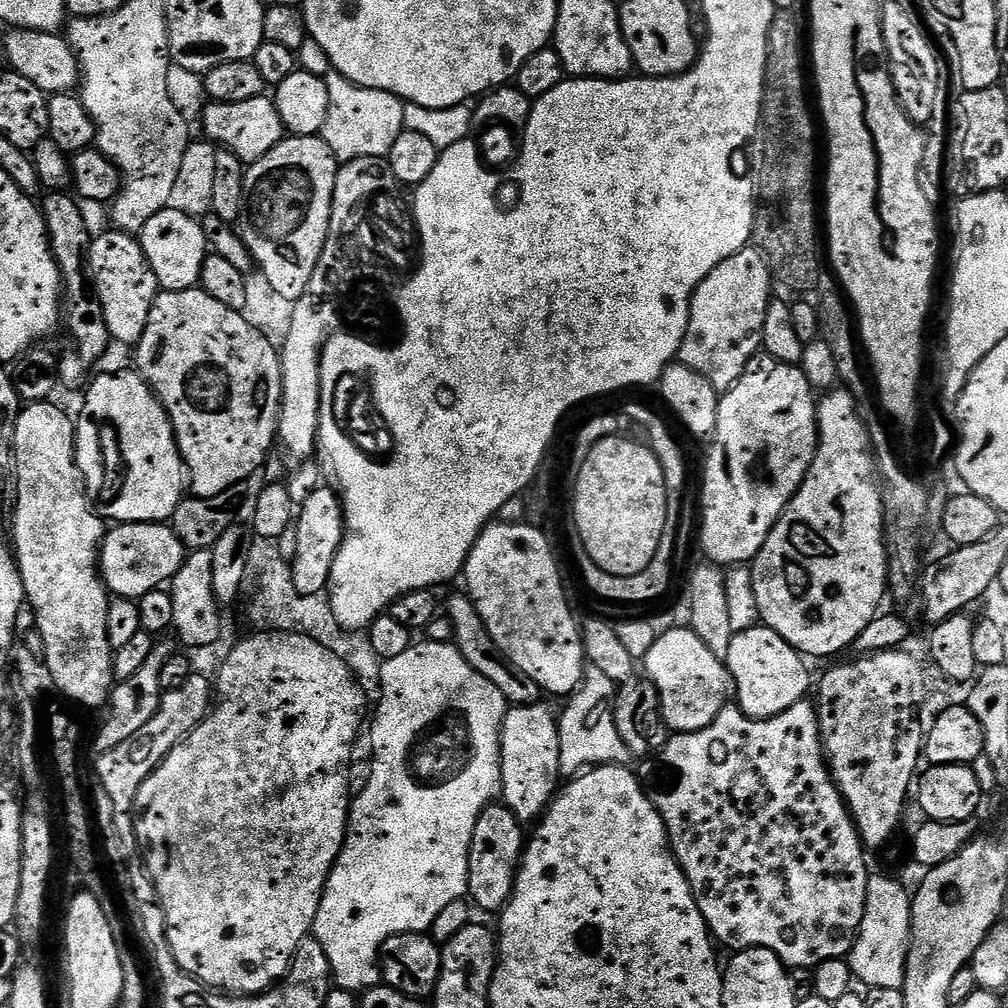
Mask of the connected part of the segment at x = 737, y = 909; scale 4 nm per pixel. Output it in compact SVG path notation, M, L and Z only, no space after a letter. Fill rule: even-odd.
M805 698L794 702L782 714L771 716L765 720L754 720L744 715L736 706L725 706L702 730L693 732L677 732L669 735L662 751L656 753L654 759L648 758L638 768L638 776L648 795L648 801L658 810L662 822L668 831L668 843L680 869L686 874L690 890L694 894L694 902L698 902L698 910L702 910L702 918L711 932L717 945L725 944L731 950L745 948L765 948L770 950L789 969L805 968L811 970L827 960L838 960L847 957L856 940L856 932L860 929L862 914L866 906L866 882L870 875L868 864L864 861L866 849L856 833L856 822L848 813L842 794L836 789L832 774L828 770L828 762L824 758L824 748L820 744L820 727L816 721L816 705Z

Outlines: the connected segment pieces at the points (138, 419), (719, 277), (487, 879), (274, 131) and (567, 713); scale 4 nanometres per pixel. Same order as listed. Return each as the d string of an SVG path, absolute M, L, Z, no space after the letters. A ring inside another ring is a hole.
M131 371L108 372L100 377L97 375L87 385L88 393L84 396L82 407L93 415L116 420L116 428L120 428L120 440L124 440L124 456L128 456L128 468L132 468L132 472L128 472L128 488L124 488L124 496L120 496L120 500L108 508L108 512L112 512L112 522L168 522L180 501L185 499L186 469L168 411L139 371Z
M755 246L723 260L696 287L690 306L688 329L678 353L679 363L702 374L717 394L734 387L746 370L746 362L761 351L764 343L766 310L773 299L774 281L768 261Z
M493 802L482 810L468 847L468 896L477 909L496 914L508 905L526 847L523 831L520 819L503 803Z
M267 95L250 98L246 102L212 102L205 107L202 115L203 134L212 144L233 152L245 165L261 160L274 146L285 139L286 129L276 109L275 99Z
M591 666L584 669L584 680L579 688L567 697L564 713L559 713L560 726L560 774L572 778L590 768L605 764L627 765L633 754L622 742L618 726L612 713L614 701L618 695L618 686L602 670Z

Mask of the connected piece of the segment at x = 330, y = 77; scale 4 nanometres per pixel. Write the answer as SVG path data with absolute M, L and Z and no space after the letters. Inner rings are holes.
M335 70L329 72L326 79L330 90L330 110L326 114L322 139L326 146L330 146L337 161L387 157L394 142L398 142L401 132L405 131L405 101L386 90L365 88Z

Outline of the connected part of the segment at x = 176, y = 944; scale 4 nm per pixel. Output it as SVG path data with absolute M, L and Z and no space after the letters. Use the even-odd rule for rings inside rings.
M257 631L252 635L254 636L248 636L244 641L241 642L240 640L234 644L232 653L214 680L214 688L218 693L218 699L215 701L214 707L190 735L184 737L180 743L176 744L174 750L170 750L168 757L152 771L150 778L146 778L146 782L142 782L142 786L136 795L136 807L134 809L136 843L142 853L142 863L148 873L148 877L152 880L152 885L156 887L156 899L159 911L164 917L168 934L168 945L178 962L178 966L183 972L190 974L195 980L199 980L204 987L237 996L259 996L260 993L267 992L269 988L279 984L288 972L288 968L292 965L292 958L296 955L298 946L312 932L312 924L316 921L318 906L322 902L322 894L324 893L328 876L332 872L332 867L336 864L338 854L342 850L344 838L348 835L348 814L350 811L348 763L352 760L352 743L356 740L356 731L360 728L360 707L363 706L364 700L366 700L366 693L360 689L357 677L353 676L351 670L346 666L346 662L342 662L342 658L338 658L338 654L332 652L329 645L314 642L314 638L303 636L297 632Z

